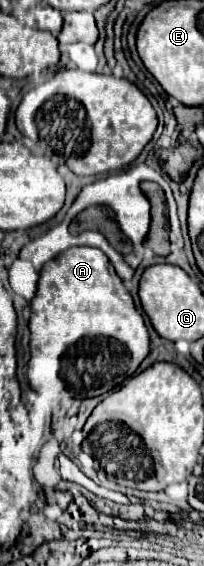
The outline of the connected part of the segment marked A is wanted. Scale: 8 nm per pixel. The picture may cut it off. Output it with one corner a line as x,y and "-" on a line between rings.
70,247
58,257
50,259
38,279
38,291
30,301
30,361
28,381
40,395
64,395
86,399
104,395
124,383
148,355
148,331
142,315
136,311
134,301
122,279
116,275
108,257
96,247

